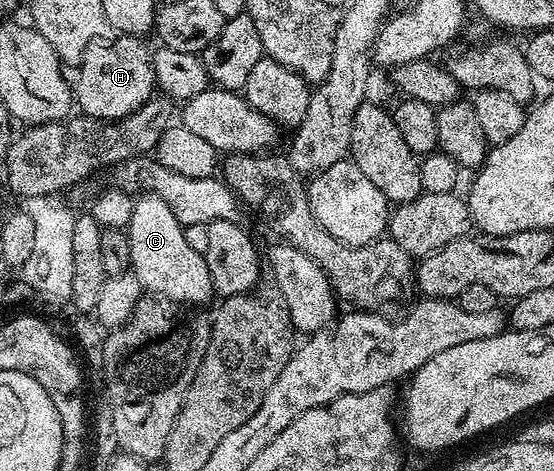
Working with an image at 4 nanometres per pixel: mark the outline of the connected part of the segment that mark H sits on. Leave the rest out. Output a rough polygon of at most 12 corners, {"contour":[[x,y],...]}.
{"contour":[[120,35],[86,49],[74,103],[101,121],[153,98],[150,47]]}

